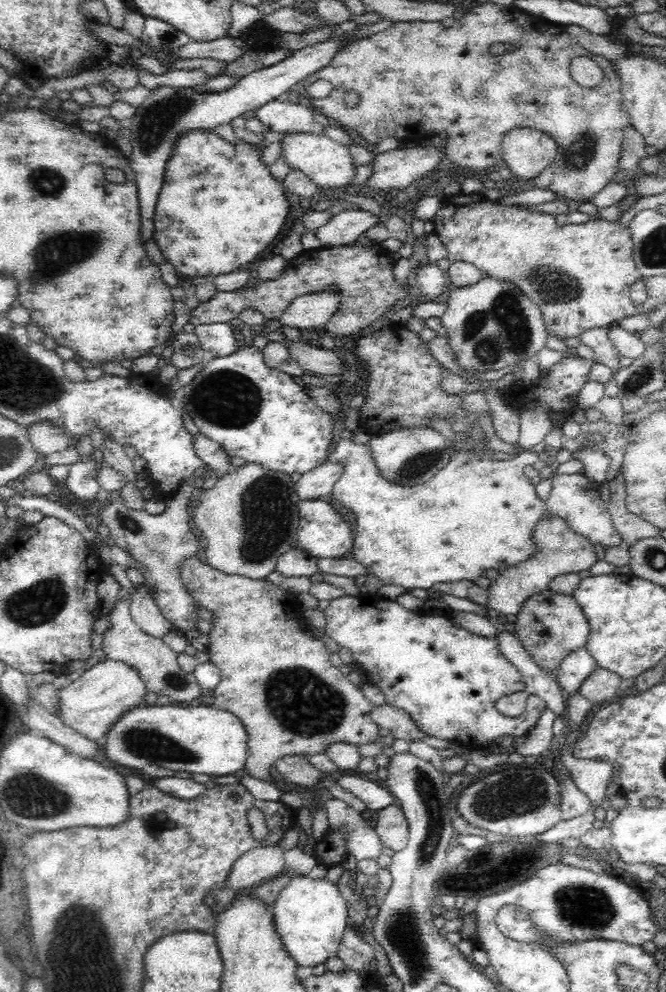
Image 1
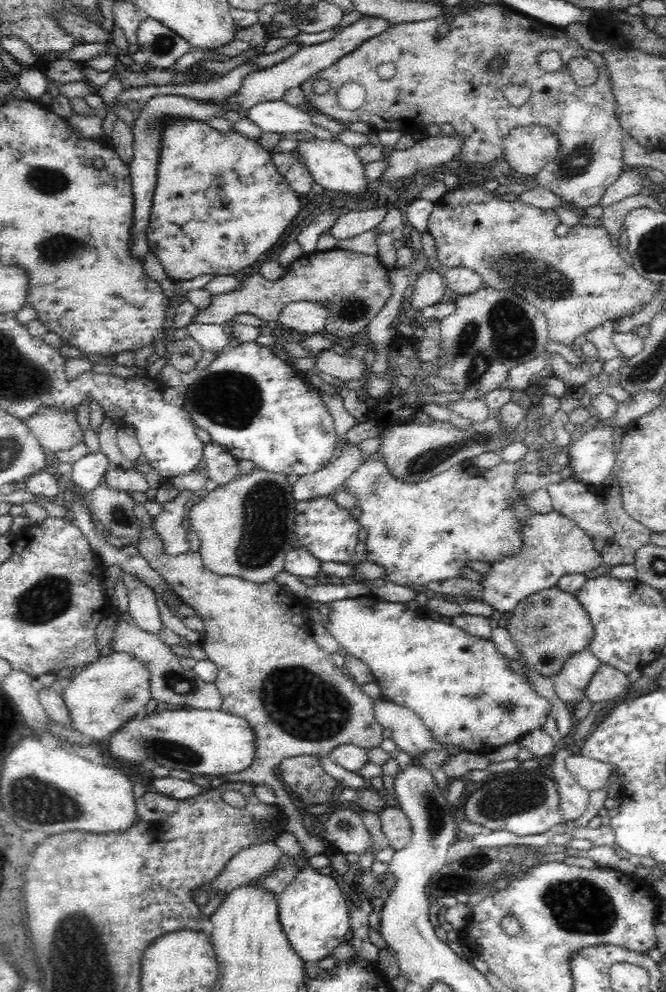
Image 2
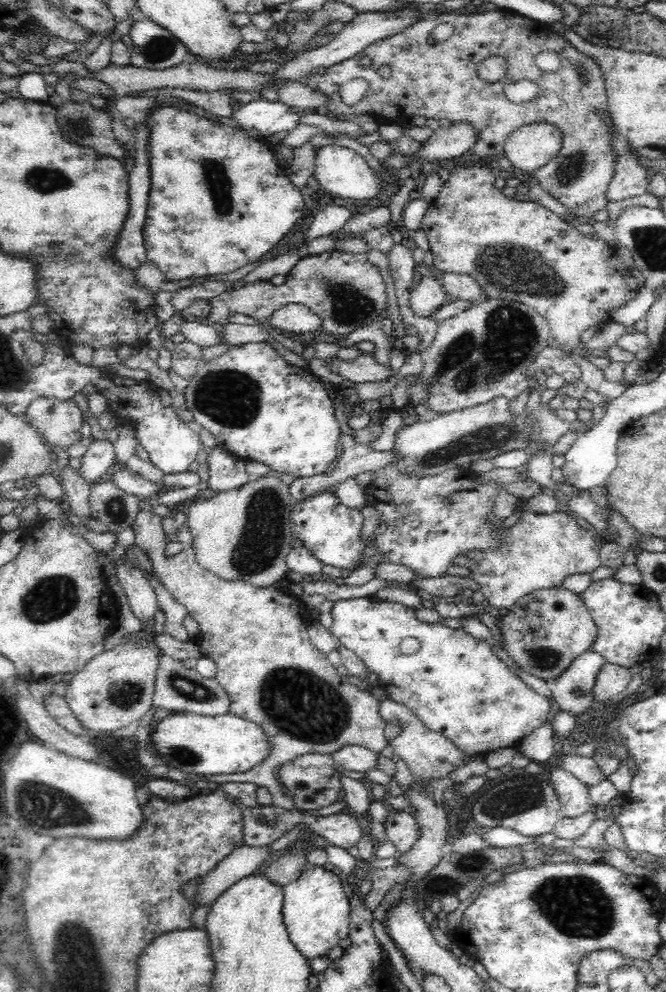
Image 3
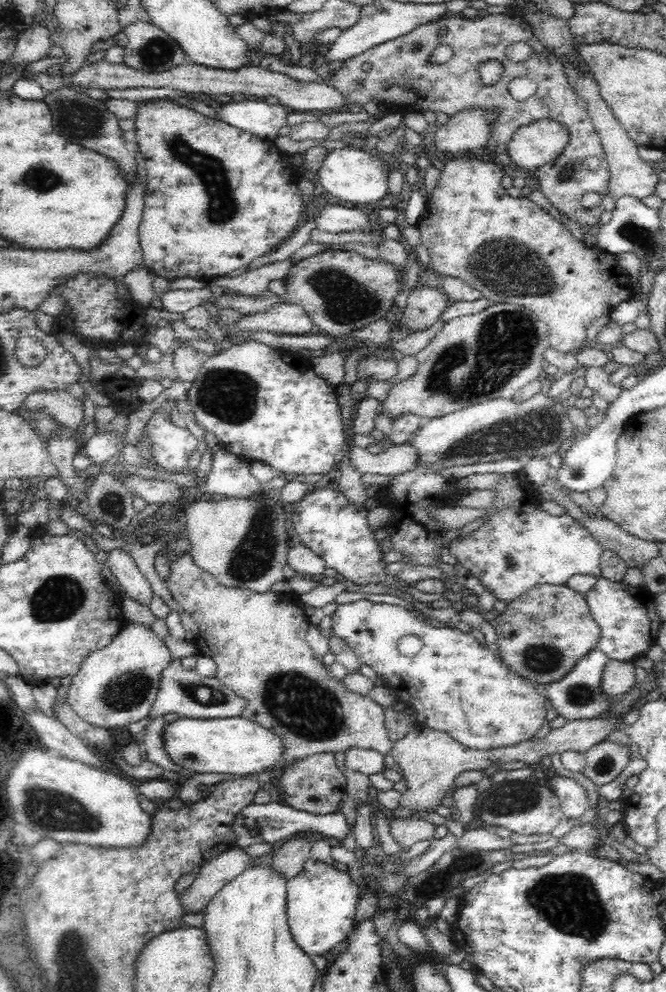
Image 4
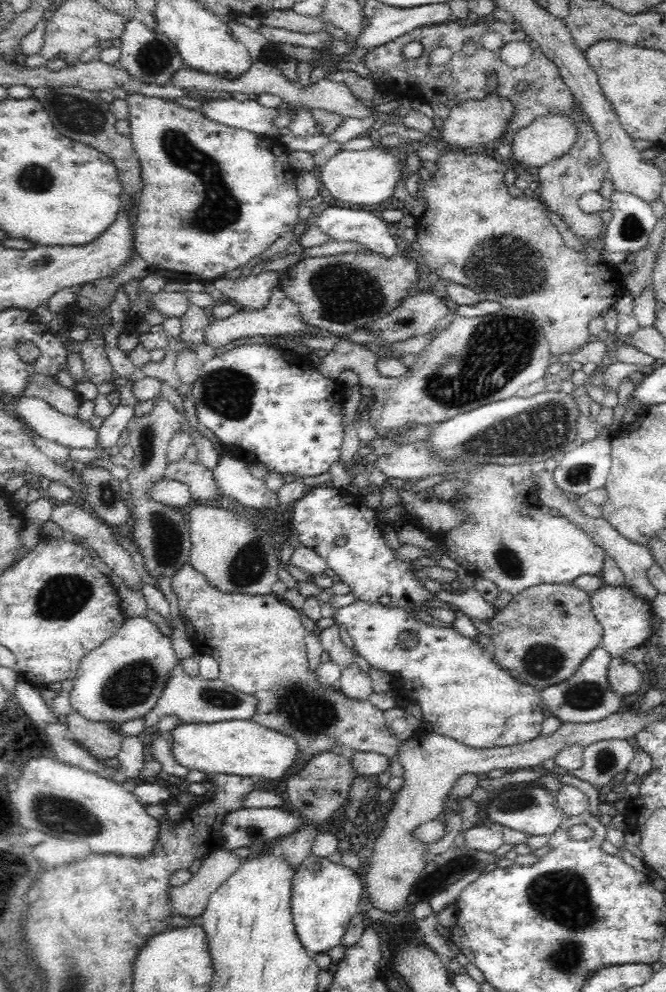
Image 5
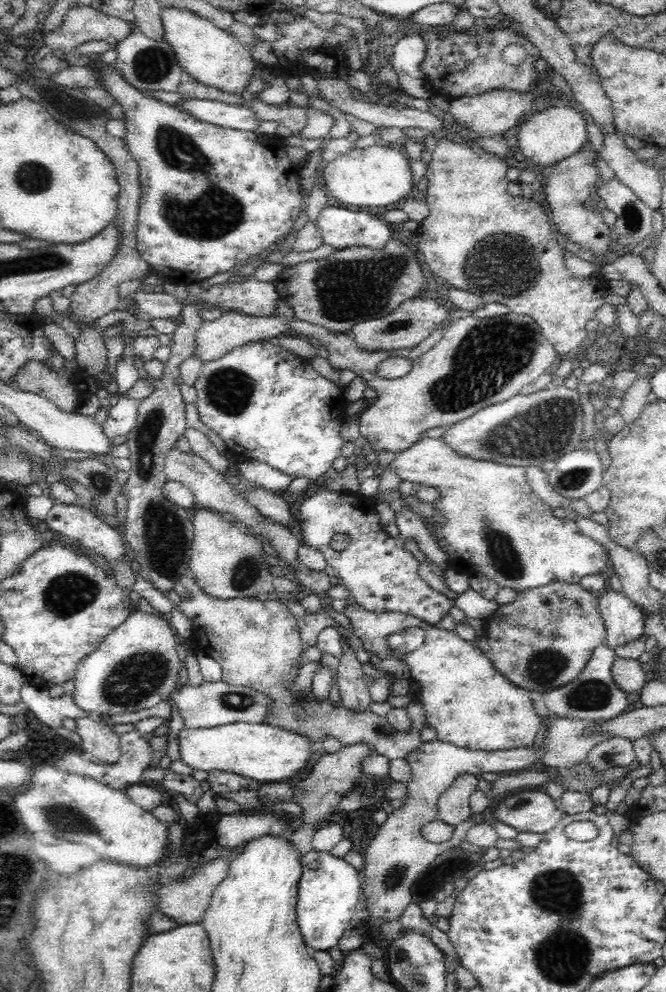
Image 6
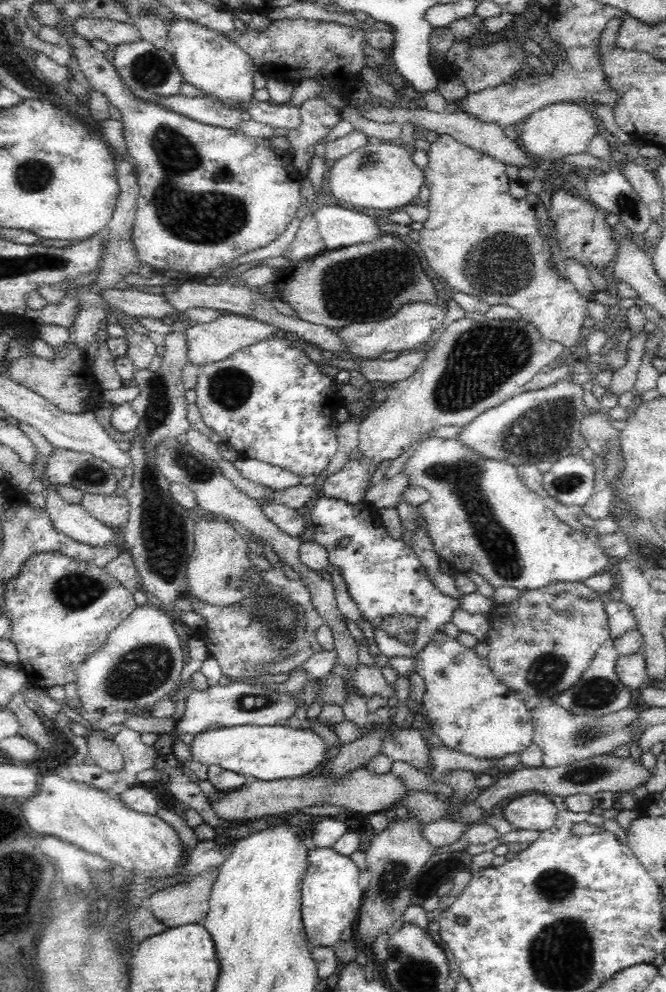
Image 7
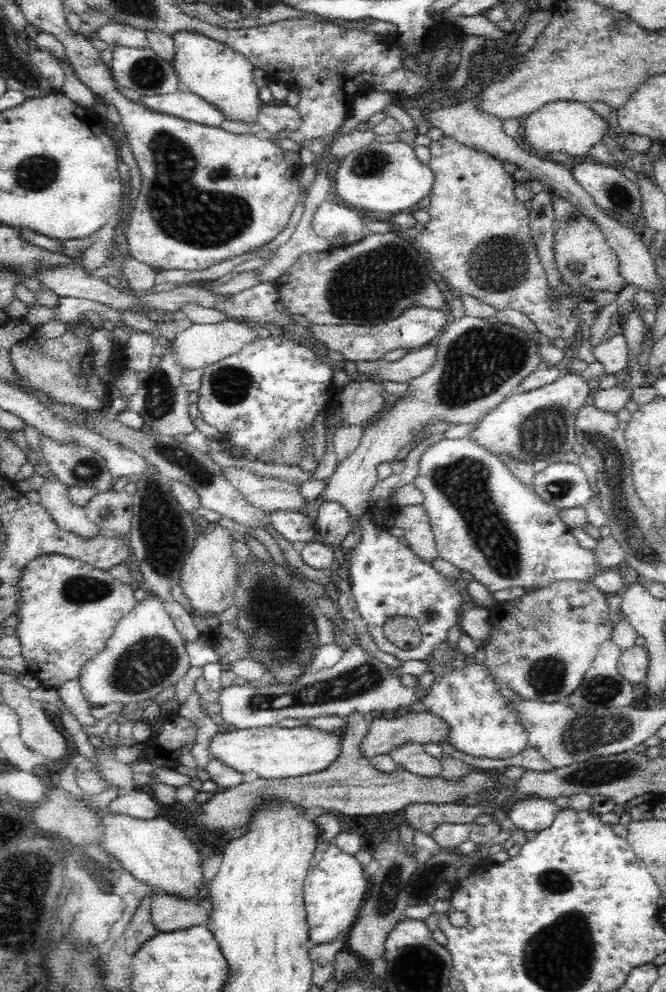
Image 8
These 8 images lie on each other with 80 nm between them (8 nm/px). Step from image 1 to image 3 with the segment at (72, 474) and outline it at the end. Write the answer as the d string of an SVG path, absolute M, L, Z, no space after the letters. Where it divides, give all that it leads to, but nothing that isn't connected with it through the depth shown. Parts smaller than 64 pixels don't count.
M96 439L88 447L88 451L80 458L78 475L94 486L112 463L114 463L115 446L110 441Z

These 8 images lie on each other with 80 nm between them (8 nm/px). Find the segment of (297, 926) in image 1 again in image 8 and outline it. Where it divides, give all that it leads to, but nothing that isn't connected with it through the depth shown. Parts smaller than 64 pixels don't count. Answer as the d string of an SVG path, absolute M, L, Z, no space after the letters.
M316 842L310 870L303 882L303 900L311 946L332 942L355 923L369 889L369 881L364 879L362 868L354 855L342 852L334 842Z

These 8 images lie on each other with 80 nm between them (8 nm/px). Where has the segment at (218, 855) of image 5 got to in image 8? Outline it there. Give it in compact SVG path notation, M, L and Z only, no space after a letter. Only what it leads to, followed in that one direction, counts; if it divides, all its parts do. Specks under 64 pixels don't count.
M203 879L202 888L194 898L184 898L165 892L154 895L151 903L151 920L158 932L172 932L208 922L211 910L208 886L208 882Z

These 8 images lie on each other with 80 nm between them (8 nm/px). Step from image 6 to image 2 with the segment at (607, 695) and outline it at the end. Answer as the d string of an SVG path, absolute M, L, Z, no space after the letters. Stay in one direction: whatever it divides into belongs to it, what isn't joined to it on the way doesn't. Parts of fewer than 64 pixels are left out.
M588 648L575 652L562 664L562 668L552 676L556 694L566 704L585 699L584 690L591 676L601 665L598 657Z

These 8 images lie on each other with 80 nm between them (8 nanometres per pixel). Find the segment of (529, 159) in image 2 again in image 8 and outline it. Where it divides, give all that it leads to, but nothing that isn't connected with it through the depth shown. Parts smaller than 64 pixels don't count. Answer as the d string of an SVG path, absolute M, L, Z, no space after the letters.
M558 101L546 103L525 118L524 138L528 140L539 157L549 158L553 152L566 152L571 156L585 156L588 150L602 141L607 134L608 123L585 103Z

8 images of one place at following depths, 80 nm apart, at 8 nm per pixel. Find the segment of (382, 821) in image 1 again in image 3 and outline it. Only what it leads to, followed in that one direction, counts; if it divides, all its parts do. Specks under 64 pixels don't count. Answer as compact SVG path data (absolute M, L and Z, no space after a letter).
M403 810L389 812L383 825L388 842L396 847L397 853L410 850L410 846L416 843L420 835L418 824L412 814Z

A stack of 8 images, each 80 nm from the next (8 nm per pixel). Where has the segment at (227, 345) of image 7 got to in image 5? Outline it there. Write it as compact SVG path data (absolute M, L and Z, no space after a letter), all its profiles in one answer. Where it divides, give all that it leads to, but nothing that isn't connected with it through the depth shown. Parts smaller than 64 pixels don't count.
M279 285L271 289L269 302L264 309L257 309L248 312L237 312L231 318L226 320L218 320L212 326L208 326L206 332L206 340L208 348L214 347L214 350L221 344L232 342L240 338L248 338L248 336L285 336L295 335L306 328L306 321L300 315L300 309L286 297L286 293L282 291Z

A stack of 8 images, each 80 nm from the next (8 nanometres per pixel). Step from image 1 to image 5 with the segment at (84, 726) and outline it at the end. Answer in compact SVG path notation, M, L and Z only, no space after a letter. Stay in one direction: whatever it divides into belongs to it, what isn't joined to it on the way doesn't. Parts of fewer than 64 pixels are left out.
M126 618L118 634L81 660L69 692L70 705L84 719L107 725L145 717L160 698L170 670L178 663L170 637L160 632L153 620Z

